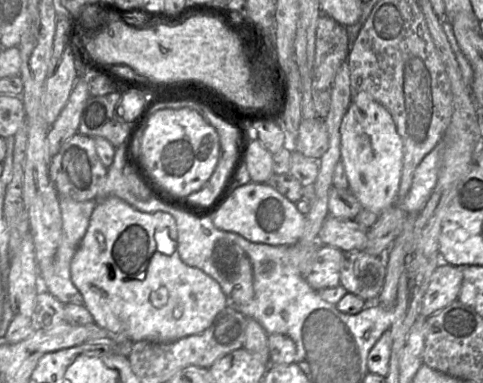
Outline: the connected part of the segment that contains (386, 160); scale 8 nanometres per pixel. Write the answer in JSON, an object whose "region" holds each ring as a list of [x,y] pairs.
{"region":[[[360,92],[351,104],[340,127],[340,154],[349,183],[349,190],[364,209],[381,214],[396,203],[403,168],[403,142],[390,112],[368,93]]]}

